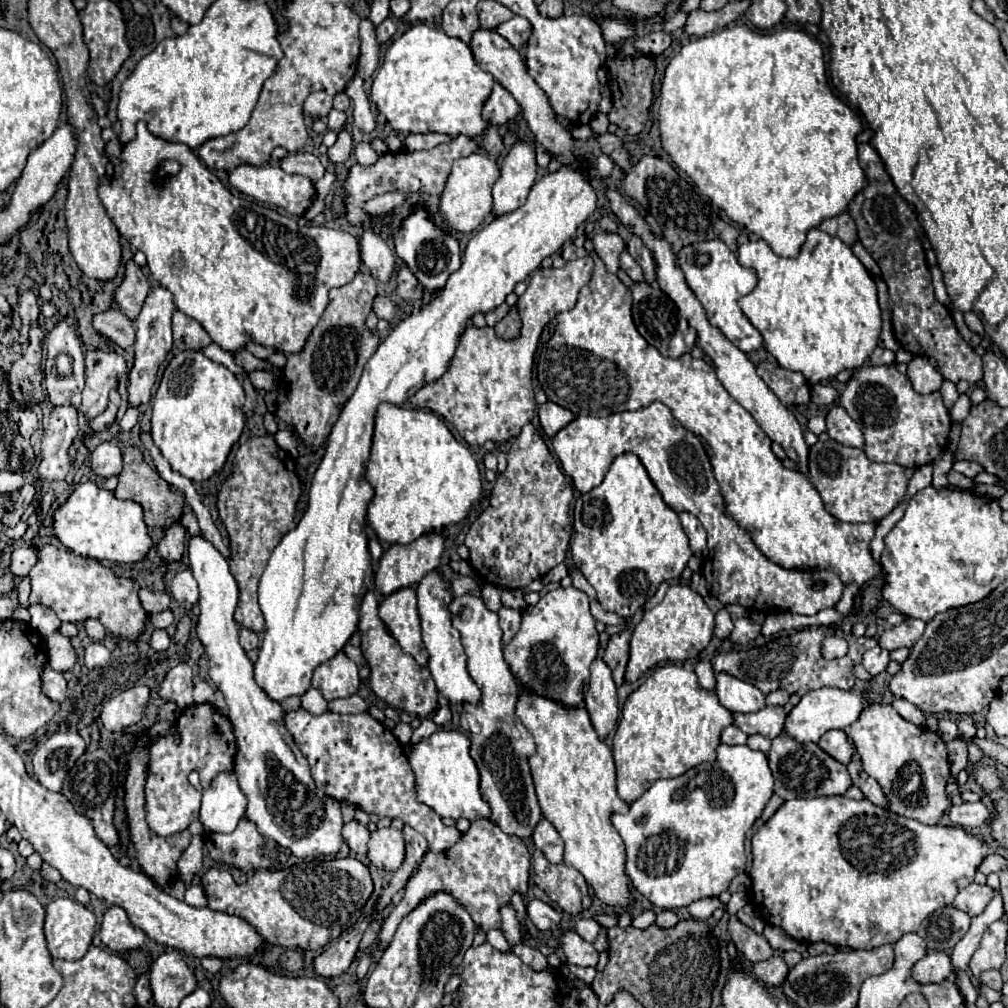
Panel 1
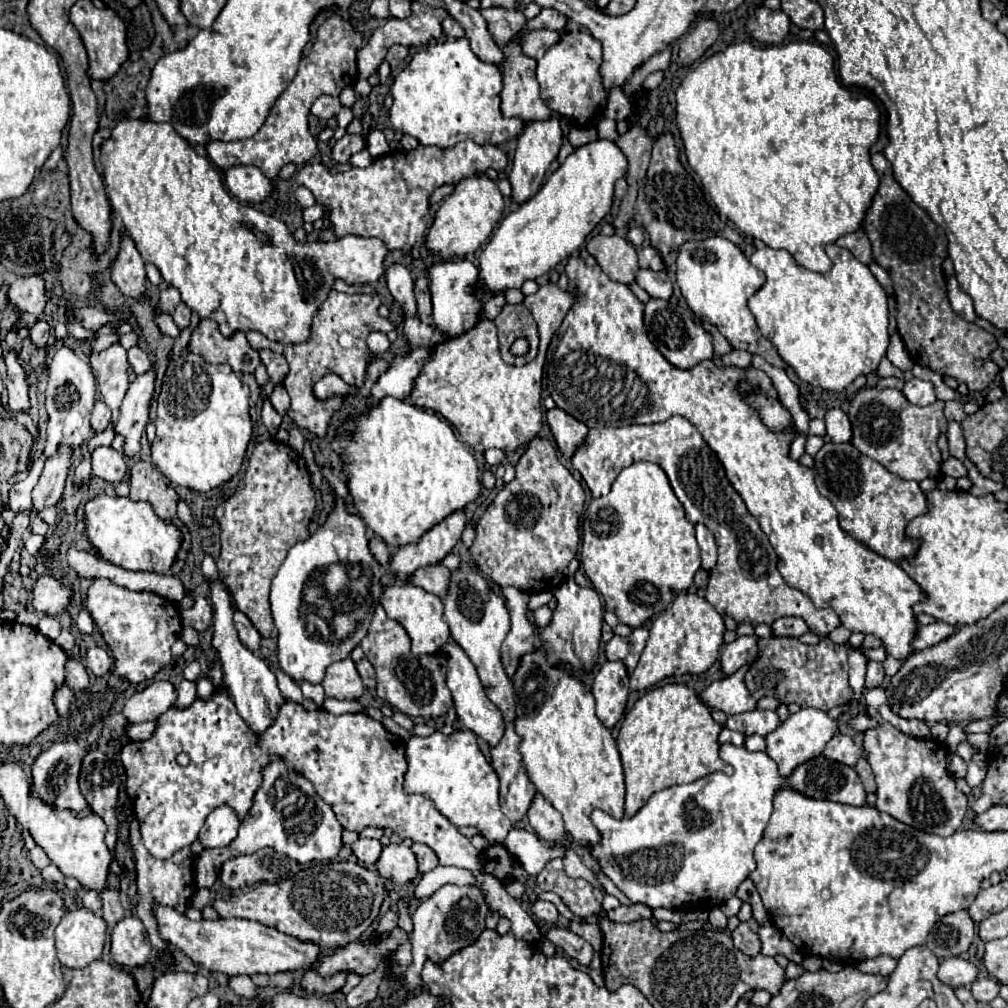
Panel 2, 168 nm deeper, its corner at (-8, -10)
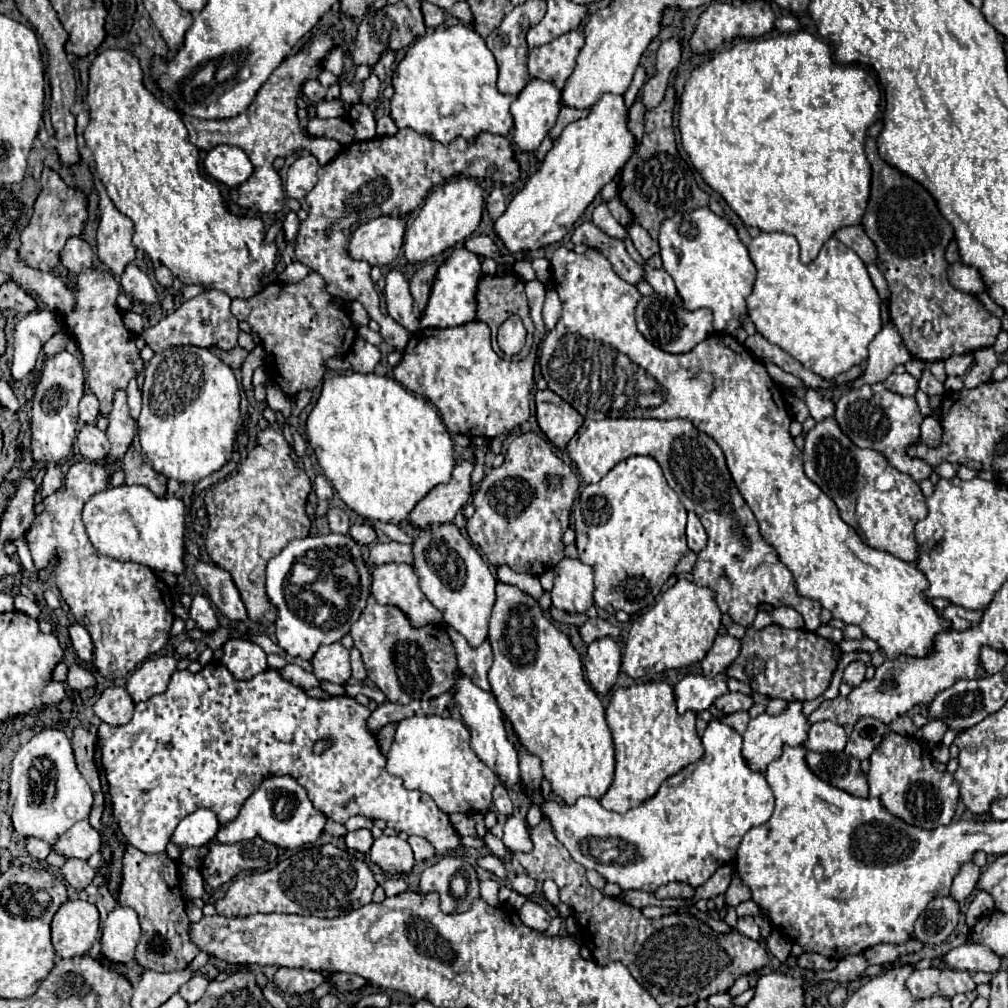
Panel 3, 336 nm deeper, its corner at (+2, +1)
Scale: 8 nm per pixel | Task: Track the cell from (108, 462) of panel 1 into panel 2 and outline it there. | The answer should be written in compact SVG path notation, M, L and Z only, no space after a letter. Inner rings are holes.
M96 447L92 451L92 473L104 481L120 483L126 475L126 459L112 447Z

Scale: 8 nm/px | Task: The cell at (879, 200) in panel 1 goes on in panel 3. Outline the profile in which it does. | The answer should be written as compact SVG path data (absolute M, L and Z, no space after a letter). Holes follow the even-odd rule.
M866 138L866 156L872 166L872 184L870 184L870 200L866 208L868 212L862 218L862 226L868 238L876 246L876 252L878 252L876 264L880 272L884 274L888 288L892 292L890 318L892 318L892 324L898 328L908 352L914 358L924 362L938 362L938 360L948 360L954 354L962 356L962 354L992 346L996 342L996 336L1000 334L1000 320L990 316L976 298L948 284L948 278L946 278L948 262L944 260L944 252L954 232L952 232L952 226L942 218L940 210L936 208L934 198L918 182L914 182L908 176L902 176L898 170L888 166L878 156L874 138Z

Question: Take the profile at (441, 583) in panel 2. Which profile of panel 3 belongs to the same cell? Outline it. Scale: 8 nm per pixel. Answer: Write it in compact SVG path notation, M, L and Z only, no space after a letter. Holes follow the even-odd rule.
M384 542L384 544L374 544L370 550L370 560L374 564L412 564L414 554L410 544L398 544L398 542Z

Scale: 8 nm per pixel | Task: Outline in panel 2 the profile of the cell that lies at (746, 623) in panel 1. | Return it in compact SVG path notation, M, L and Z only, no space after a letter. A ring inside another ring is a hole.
M756 635L752 637L738 637L736 641L724 645L722 655L720 655L720 665L724 675L736 673L742 665L750 665L758 655L758 645L756 645Z

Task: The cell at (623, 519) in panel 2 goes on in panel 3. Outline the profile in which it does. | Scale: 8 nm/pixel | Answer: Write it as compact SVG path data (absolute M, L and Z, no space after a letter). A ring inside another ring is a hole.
M632 456L616 464L600 482L588 484L580 494L580 520L576 520L578 560L594 570L594 602L614 614L624 610L634 616L652 606L664 582L674 574L678 560L688 554L686 546L686 508L678 494L668 486L662 468L652 456Z

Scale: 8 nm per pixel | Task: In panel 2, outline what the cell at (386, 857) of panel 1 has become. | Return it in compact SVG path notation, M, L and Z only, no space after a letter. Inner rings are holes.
M388 845L382 849L382 855L376 863L378 873L392 883L404 885L416 879L418 875L418 863L416 855L406 845Z

